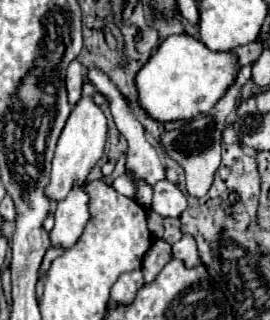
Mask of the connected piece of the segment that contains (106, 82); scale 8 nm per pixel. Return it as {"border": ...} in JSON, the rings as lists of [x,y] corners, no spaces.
{"border":[[[88,68],[88,74],[86,74],[86,80],[108,100],[108,104],[110,104],[110,112],[112,112],[112,116],[114,116],[114,124],[116,124],[116,128],[120,130],[120,134],[128,140],[128,170],[130,170],[130,174],[124,174],[124,176],[118,176],[118,178],[114,178],[114,182],[112,182],[112,188],[116,190],[116,192],[120,192],[120,194],[124,194],[124,196],[128,196],[128,198],[132,198],[134,196],[134,190],[136,190],[136,184],[134,184],[134,180],[136,178],[142,178],[142,180],[146,180],[150,186],[154,186],[156,182],[160,182],[160,180],[164,180],[164,174],[166,174],[166,168],[164,168],[164,162],[160,160],[160,156],[156,154],[156,150],[154,150],[154,146],[146,140],[146,132],[144,132],[144,128],[142,128],[142,124],[134,118],[134,114],[128,110],[128,106],[126,106],[126,100],[124,100],[124,96],[118,92],[118,88],[116,88],[116,84],[102,72],[102,70],[98,70],[98,68]]]}

